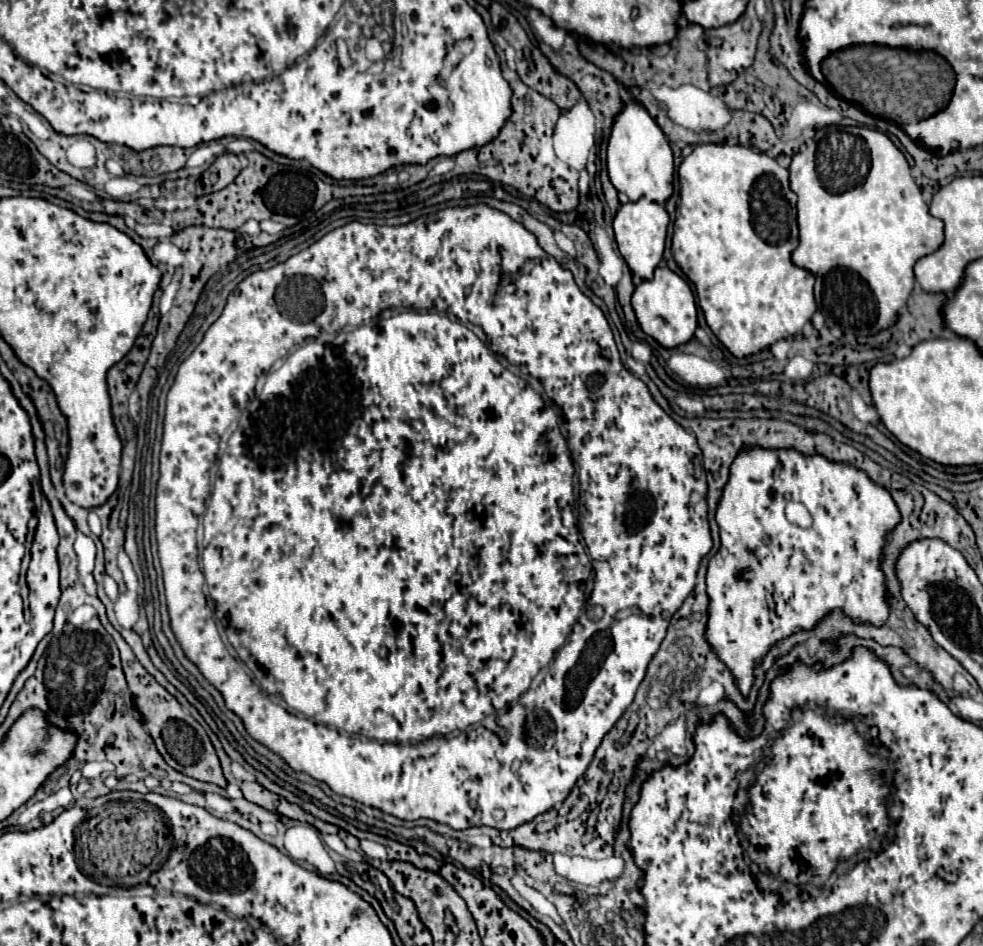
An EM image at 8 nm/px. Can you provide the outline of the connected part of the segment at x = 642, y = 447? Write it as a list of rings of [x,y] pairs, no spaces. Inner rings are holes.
[[[477,203],[477,205],[469,205],[469,207],[451,207],[451,209],[443,209],[443,211],[437,211],[437,213],[433,213],[433,215],[425,215],[425,217],[419,217],[419,219],[415,219],[415,221],[411,221],[411,223],[405,223],[405,225],[395,225],[395,227],[391,227],[391,225],[383,225],[383,227],[379,227],[379,225],[363,225],[363,223],[359,223],[359,221],[351,221],[351,223],[347,223],[347,225],[343,225],[343,227],[339,227],[339,229],[333,229],[333,231],[331,231],[331,233],[327,233],[327,235],[325,235],[325,237],[321,237],[321,239],[319,239],[319,241],[315,241],[315,243],[313,243],[313,245],[311,245],[311,247],[307,247],[307,249],[305,249],[305,251],[301,251],[301,253],[297,253],[297,255],[293,255],[293,257],[289,257],[289,259],[287,259],[287,261],[285,261],[285,263],[279,263],[279,265],[275,265],[275,267],[271,267],[271,269],[265,269],[265,271],[263,271],[263,269],[259,269],[259,271],[255,271],[255,273],[251,273],[251,275],[247,275],[247,277],[245,277],[245,279],[243,279],[243,281],[241,281],[241,283],[239,283],[239,285],[237,285],[237,289],[235,289],[235,291],[233,291],[233,293],[231,293],[231,295],[229,295],[229,297],[227,297],[227,303],[225,303],[225,309],[223,309],[223,313],[221,313],[221,317],[219,317],[219,319],[217,319],[217,321],[215,321],[215,323],[213,323],[213,325],[211,325],[211,327],[209,327],[209,329],[207,329],[207,333],[205,333],[205,337],[203,337],[203,341],[201,341],[201,343],[199,343],[199,345],[197,345],[197,347],[195,347],[195,351],[193,351],[193,353],[191,353],[191,355],[189,355],[189,357],[187,357],[187,359],[185,359],[185,361],[183,361],[183,363],[181,363],[181,367],[179,367],[179,371],[177,371],[177,377],[175,377],[175,383],[173,383],[173,385],[171,385],[171,389],[169,389],[169,393],[167,393],[167,409],[165,409],[165,421],[163,421],[163,439],[161,439],[161,455],[159,455],[159,481],[157,481],[157,495],[155,495],[155,507],[157,507],[157,515],[155,515],[155,533],[157,533],[157,545],[159,545],[159,561],[161,561],[161,569],[163,569],[163,581],[165,581],[165,597],[167,597],[167,611],[169,611],[169,617],[171,617],[171,629],[173,629],[173,633],[175,633],[175,639],[177,639],[177,641],[179,641],[179,645],[181,645],[181,649],[183,649],[183,653],[185,653],[185,657],[187,657],[187,659],[189,659],[189,661],[191,661],[191,663],[195,663],[195,665],[197,665],[197,667],[199,667],[199,671],[201,671],[201,673],[203,673],[203,677],[205,677],[205,679],[207,679],[207,681],[209,681],[209,683],[211,683],[211,685],[213,685],[213,687],[215,687],[215,689],[219,689],[219,693],[221,693],[221,695],[223,695],[223,699],[225,699],[225,705],[227,705],[227,709],[229,709],[229,711],[233,711],[233,713],[235,713],[235,715],[237,715],[237,717],[239,717],[239,719],[241,719],[241,721],[243,721],[243,725],[245,725],[245,729],[247,729],[247,733],[249,733],[249,735],[251,735],[251,737],[253,737],[253,739],[255,739],[255,741],[259,741],[259,743],[263,743],[263,745],[265,745],[265,747],[269,747],[269,749],[271,749],[271,751],[273,751],[273,753],[277,753],[277,755],[279,755],[279,757],[281,757],[281,759],[283,759],[283,761],[285,761],[285,763],[287,763],[287,765],[289,765],[289,767],[291,767],[291,769],[293,769],[293,771],[303,771],[303,773],[309,773],[309,775],[311,775],[311,777],[313,777],[313,779],[317,779],[317,781],[323,781],[323,783],[327,783],[327,785],[329,785],[329,787],[331,787],[331,791],[335,791],[335,793],[337,793],[337,795],[343,795],[343,797],[349,797],[349,799],[355,799],[355,801],[359,801],[359,803],[363,803],[363,805],[367,805],[367,807],[375,807],[375,809],[381,809],[381,811],[383,811],[383,813],[389,813],[389,815],[393,815],[393,817],[397,817],[397,819],[401,819],[401,821],[417,821],[417,819],[433,819],[433,821],[437,821],[437,823],[445,823],[445,825],[449,825],[449,827],[453,827],[453,829],[457,829],[457,831],[461,831],[461,829],[469,829],[469,827],[475,827],[475,825],[487,825],[487,827],[493,827],[493,829],[499,829],[499,831],[503,831],[503,829],[515,829],[515,827],[519,827],[519,825],[523,825],[523,823],[529,823],[529,821],[533,821],[533,819],[535,819],[535,817],[537,817],[537,815],[541,815],[541,813],[547,813],[547,811],[551,811],[551,809],[553,809],[553,807],[555,807],[555,805],[557,805],[557,803],[563,803],[563,801],[565,801],[565,799],[567,799],[567,797],[569,797],[569,793],[571,793],[571,791],[573,791],[573,787],[575,787],[575,783],[577,783],[577,779],[579,779],[579,777],[583,777],[583,773],[585,773],[585,771],[587,771],[587,767],[589,767],[589,763],[591,763],[591,759],[593,759],[593,755],[595,755],[595,751],[597,751],[597,747],[599,747],[599,745],[601,745],[601,741],[603,741],[603,737],[605,737],[605,735],[607,735],[607,733],[609,733],[609,731],[611,731],[611,729],[613,729],[613,725],[615,725],[615,723],[617,723],[617,719],[619,719],[619,717],[621,717],[621,715],[623,715],[623,713],[625,713],[625,709],[627,709],[627,707],[629,707],[629,705],[631,705],[631,703],[633,703],[633,697],[635,697],[635,691],[637,691],[637,687],[639,687],[639,683],[641,683],[641,682],[642,682],[642,681],[643,681],[643,677],[645,677],[645,671],[647,671],[647,665],[649,665],[649,661],[651,661],[651,657],[653,657],[653,655],[655,655],[655,653],[657,653],[657,649],[659,649],[659,645],[661,645],[661,641],[663,641],[663,637],[665,637],[665,631],[667,631],[667,625],[669,625],[669,621],[671,621],[671,617],[673,617],[673,613],[675,613],[675,611],[677,611],[677,609],[679,609],[679,605],[683,605],[683,601],[685,601],[685,599],[687,599],[687,595],[689,595],[689,593],[691,593],[691,591],[693,591],[693,587],[695,587],[695,581],[697,581],[697,569],[699,569],[699,563],[701,563],[701,559],[703,559],[703,557],[705,557],[705,555],[707,555],[707,553],[709,553],[709,551],[711,551],[711,533],[709,533],[709,521],[707,521],[707,499],[705,499],[705,497],[707,497],[707,479],[705,479],[705,471],[703,471],[703,467],[701,467],[701,465],[699,465],[699,459],[701,459],[701,449],[699,449],[699,445],[697,445],[697,441],[695,441],[695,435],[693,435],[693,433],[689,433],[689,431],[687,431],[687,429],[683,429],[683,427],[681,427],[681,425],[679,425],[679,423],[677,423],[677,421],[673,421],[673,419],[671,419],[671,417],[669,417],[669,415],[667,415],[667,413],[665,413],[665,411],[663,411],[663,409],[661,409],[661,407],[659,407],[659,405],[657,405],[657,403],[655,403],[655,401],[653,401],[653,397],[651,397],[651,393],[649,393],[649,389],[647,389],[647,385],[645,385],[645,383],[643,383],[643,381],[641,381],[641,379],[639,379],[639,377],[635,377],[635,375],[633,375],[633,373],[629,373],[629,371],[627,371],[627,369],[625,369],[625,367],[623,367],[623,363],[621,363],[621,359],[619,359],[619,351],[617,351],[617,345],[615,345],[615,339],[613,339],[613,333],[611,333],[611,327],[609,327],[609,323],[607,323],[607,319],[605,319],[605,315],[603,315],[603,313],[601,313],[601,309],[599,309],[599,307],[597,307],[597,305],[595,305],[595,303],[593,303],[593,301],[591,301],[591,299],[589,299],[589,297],[585,297],[585,295],[583,295],[583,293],[581,293],[581,289],[579,289],[579,287],[577,287],[577,283],[575,283],[575,279],[573,279],[573,273],[571,273],[571,271],[569,271],[569,269],[563,269],[563,267],[561,267],[561,265],[559,265],[559,263],[557,263],[557,261],[555,261],[555,259],[553,259],[553,257],[551,257],[551,255],[547,255],[547,253],[545,253],[545,251],[543,251],[543,249],[541,249],[541,247],[539,247],[539,243],[537,243],[537,237],[535,237],[535,235],[533,235],[533,233],[531,233],[531,231],[527,231],[527,229],[525,229],[525,227],[523,227],[523,225],[521,225],[521,223],[517,223],[517,221],[515,221],[515,219],[511,219],[511,217],[509,217],[509,215],[507,215],[507,213],[503,213],[503,211],[499,211],[499,209],[495,209],[495,207],[489,207],[489,205],[485,205],[485,203]],[[437,307],[443,307],[443,313],[437,313]],[[393,309],[399,309],[399,313],[397,313],[397,315],[391,315],[391,317],[387,317],[387,319],[383,319],[383,317],[381,317],[381,313],[383,313],[383,311],[393,311]],[[449,313],[453,313],[453,315],[455,315],[455,317],[457,317],[457,321],[451,321],[451,319],[449,319]],[[465,323],[475,323],[475,325],[481,325],[481,327],[483,327],[483,331],[485,331],[485,333],[487,333],[487,337],[489,337],[489,343],[483,343],[483,341],[481,341],[481,339],[479,339],[479,337],[477,337],[477,335],[475,335],[475,333],[473,333],[473,331],[471,331],[471,329],[469,329],[469,327],[467,327],[467,325],[465,325]],[[501,357],[503,357],[503,359],[507,359],[507,361],[509,361],[509,363],[511,363],[511,365],[515,365],[515,367],[519,367],[519,369],[521,369],[521,373],[527,373],[527,375],[533,375],[533,377],[537,377],[537,379],[539,379],[539,381],[541,381],[541,383],[543,383],[543,387],[545,387],[545,393],[547,393],[547,397],[549,397],[549,401],[551,401],[551,403],[549,403],[549,401],[545,401],[545,399],[543,399],[543,395],[541,395],[541,393],[537,393],[537,391],[535,391],[535,389],[533,389],[533,387],[531,387],[531,385],[529,385],[529,383],[527,383],[527,381],[525,381],[525,379],[521,379],[521,377],[519,377],[519,375],[515,375],[515,373],[511,373],[511,371],[509,371],[509,369],[505,369],[505,367],[503,367],[503,365],[501,365]],[[277,359],[285,359],[285,361],[283,361],[283,365],[281,365],[281,369],[275,369],[275,371],[269,371],[269,369],[271,369],[271,365],[273,365],[273,363],[275,363],[275,361],[277,361]],[[263,371],[269,371],[269,373],[267,373],[267,375],[265,375],[265,383],[263,383],[263,389],[261,389],[261,393],[259,393],[259,395],[257,395],[257,393],[255,393],[255,387],[257,387],[257,385],[255,385],[255,381],[257,381],[257,379],[259,379],[259,375],[261,375],[261,373],[263,373]],[[553,405],[555,405],[555,407],[559,407],[559,409],[561,409],[561,413],[563,413],[563,417],[565,417],[565,425],[563,425],[563,429],[567,429],[567,441],[569,441],[569,447],[567,447],[567,441],[565,441],[565,437],[563,437],[563,435],[561,435],[561,423],[559,423],[559,415],[557,415],[557,411],[555,411],[555,407],[553,407]],[[233,421],[237,421],[237,429],[235,429],[235,431],[233,431],[233,433],[231,433],[231,437],[229,437],[229,441],[219,441],[219,437],[221,437],[221,435],[223,435],[223,433],[225,433],[225,431],[227,431],[227,427],[229,427],[229,425],[231,425],[231,423],[233,423]],[[569,451],[571,451],[571,453],[575,453],[575,457],[581,457],[581,473],[577,473],[577,475],[579,475],[579,513],[577,513],[577,525],[579,525],[579,529],[577,529],[577,525],[575,525],[575,491],[573,491],[573,477],[575,477],[575,465],[571,465],[571,455],[569,455]],[[579,531],[581,531],[581,535],[583,535],[583,539],[585,539],[585,543],[587,543],[587,549],[589,549],[589,555],[591,555],[591,557],[587,557],[587,551],[585,551],[585,545],[583,545],[583,541],[581,541],[581,537],[579,537]],[[591,559],[593,559],[593,561],[595,561],[595,589],[593,589],[593,593],[591,593],[591,597],[589,597],[589,599],[587,599],[587,593],[589,593],[589,577],[591,577],[591,573],[593,573],[593,565],[591,565]],[[205,581],[207,581],[207,587],[209,587],[209,597],[211,597],[211,603],[213,603],[213,609],[215,609],[215,611],[213,611],[213,615],[211,615],[211,607],[209,607],[209,605],[207,605],[207,597],[205,597],[205,595],[203,595],[203,583],[205,583]],[[585,601],[586,601],[586,606],[587,606],[587,607],[589,607],[589,605],[601,605],[601,607],[603,607],[603,611],[605,611],[605,613],[603,613],[603,617],[601,617],[601,619],[599,619],[599,621],[591,621],[591,619],[589,619],[589,617],[587,617],[587,613],[586,613],[586,611],[585,611],[585,610],[582,610],[582,611],[581,611],[581,607],[583,607],[583,605],[585,605]],[[213,617],[215,617],[215,621],[219,621],[219,623],[221,623],[221,625],[223,625],[223,627],[225,627],[225,633],[227,633],[227,639],[229,639],[229,643],[231,643],[231,645],[233,645],[233,649],[235,649],[235,651],[237,651],[237,655],[239,655],[239,659],[241,659],[241,661],[243,661],[243,663],[245,663],[245,665],[247,665],[247,667],[249,667],[249,671],[251,671],[251,673],[253,673],[253,677],[255,677],[255,679],[257,679],[257,683],[259,683],[259,685],[255,685],[255,683],[253,683],[253,681],[251,681],[251,679],[249,679],[249,675],[247,675],[247,673],[245,673],[245,671],[243,671],[243,667],[241,667],[241,665],[239,665],[239,663],[237,663],[237,661],[235,661],[235,659],[233,659],[233,657],[231,657],[231,655],[229,655],[229,653],[227,653],[227,649],[225,649],[225,645],[223,645],[223,641],[221,641],[221,637],[219,637],[219,633],[217,633],[217,625],[215,625],[215,621],[213,621]],[[547,665],[549,665],[549,673],[547,673],[547,677],[545,677],[545,681],[543,681],[543,683],[541,683],[541,685],[539,685],[539,687],[537,687],[537,689],[535,689],[535,691],[531,691],[531,701],[535,701],[535,705],[531,705],[531,721],[529,721],[529,723],[523,723],[523,717],[521,717],[521,707],[515,707],[515,709],[511,709],[511,711],[509,711],[509,713],[505,713],[505,715],[501,715],[501,717],[497,717],[497,725],[501,725],[501,727],[509,727],[509,731],[511,731],[511,735],[509,735],[509,739],[507,739],[507,741],[505,741],[505,743],[501,743],[501,741],[495,741],[495,733],[491,733],[491,731],[487,731],[487,729],[485,729],[485,727],[483,727],[483,725],[479,725],[479,727],[471,727],[471,725],[475,725],[475,723],[481,723],[481,721],[483,721],[483,719],[485,719],[485,717],[489,717],[489,715],[495,715],[495,713],[497,713],[497,711],[501,711],[501,709],[505,709],[505,707],[507,707],[507,705],[509,705],[509,703],[511,703],[511,701],[515,701],[515,699],[519,699],[519,697],[521,697],[521,695],[523,695],[523,693],[525,693],[525,691],[527,691],[527,689],[529,689],[529,685],[531,685],[531,683],[533,683],[533,679],[535,679],[535,677],[537,677],[537,673],[539,673],[539,671],[541,671],[541,669],[543,669],[543,667],[547,667]],[[265,693],[267,693],[267,695],[279,695],[279,697],[281,697],[281,699],[283,699],[283,701],[285,701],[285,703],[287,703],[287,705],[289,705],[289,707],[291,707],[291,709],[295,709],[295,711],[299,711],[299,713],[303,713],[303,715],[305,715],[305,717],[307,717],[307,721],[303,721],[303,717],[297,717],[297,715],[293,715],[293,713],[291,713],[291,711],[287,711],[287,709],[285,709],[285,707],[281,707],[281,705],[277,705],[277,703],[273,703],[273,701],[271,701],[271,699],[269,699],[269,697],[265,697]],[[453,731],[463,731],[463,733],[459,733],[459,737],[455,737],[455,739],[449,739],[449,741],[435,741],[435,739],[445,739],[445,735],[449,735],[449,733],[453,733]],[[499,807],[501,807],[501,809],[503,809],[503,813],[505,813],[505,817],[503,817],[503,821],[499,821],[499,823],[497,823],[497,821],[495,821],[495,819],[493,819],[493,815],[491,815],[491,813],[493,813],[493,809],[499,809]]]

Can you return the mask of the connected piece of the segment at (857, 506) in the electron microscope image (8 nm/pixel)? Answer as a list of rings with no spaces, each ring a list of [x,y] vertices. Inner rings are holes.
[[[747,447],[731,463],[729,481],[723,487],[715,519],[721,533],[721,547],[707,569],[709,609],[705,641],[717,659],[727,665],[743,697],[749,697],[755,683],[755,667],[761,665],[773,645],[793,633],[815,629],[833,609],[841,609],[851,621],[859,621],[859,625],[887,623],[891,593],[881,561],[891,529],[899,525],[901,517],[891,493],[861,469],[827,461],[819,453],[805,455],[797,449]],[[789,501],[801,501],[809,509],[813,517],[811,529],[801,529],[785,519],[785,505]]]

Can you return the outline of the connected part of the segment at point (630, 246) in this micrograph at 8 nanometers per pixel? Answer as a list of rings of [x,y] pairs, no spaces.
[[[639,199],[639,201],[627,201],[619,207],[615,219],[613,219],[613,231],[615,231],[615,241],[617,249],[627,261],[631,273],[635,273],[641,279],[651,279],[655,267],[659,265],[663,257],[663,247],[665,247],[665,237],[667,237],[667,225],[669,225],[669,213],[665,211],[663,205]]]

